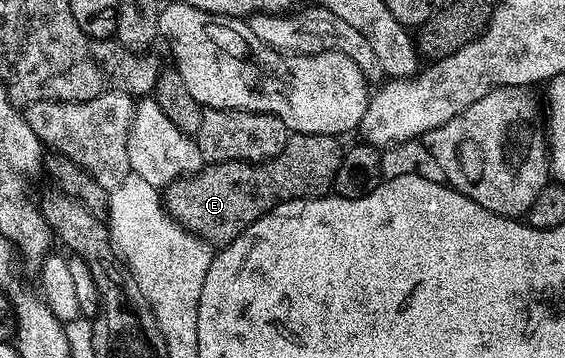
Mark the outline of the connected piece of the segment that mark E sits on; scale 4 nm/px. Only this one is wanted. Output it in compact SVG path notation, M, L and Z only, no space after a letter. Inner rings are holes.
M292 134L287 141L287 147L273 159L265 163L213 163L204 166L203 170L194 175L184 175L172 183L165 191L165 206L167 211L187 231L192 231L206 243L222 249L232 243L253 221L262 215L269 215L279 203L288 203L290 199L313 199L328 194L334 188L337 169L343 160L344 148L339 147L340 140L333 135L297 135Z

